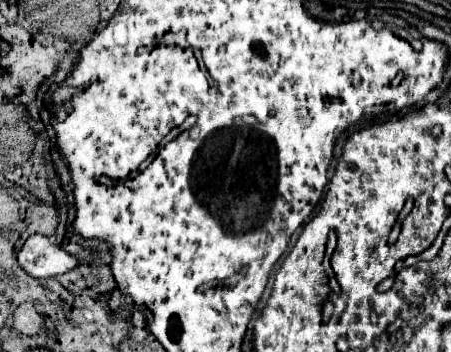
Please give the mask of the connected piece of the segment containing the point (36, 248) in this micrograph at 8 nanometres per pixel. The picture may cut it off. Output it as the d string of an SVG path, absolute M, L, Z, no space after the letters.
M31 235L19 251L19 265L31 277L55 277L73 269L75 259L53 245L45 235Z

